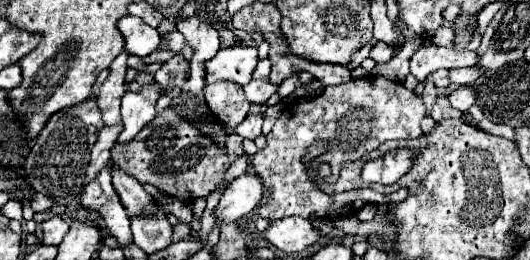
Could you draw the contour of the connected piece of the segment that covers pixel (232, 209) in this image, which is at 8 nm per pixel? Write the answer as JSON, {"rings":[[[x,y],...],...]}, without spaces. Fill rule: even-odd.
{"rings":[[[243,174],[225,188],[225,192],[219,198],[219,204],[215,206],[215,216],[225,224],[235,222],[241,216],[251,214],[259,206],[261,196],[261,178],[257,174]]]}

